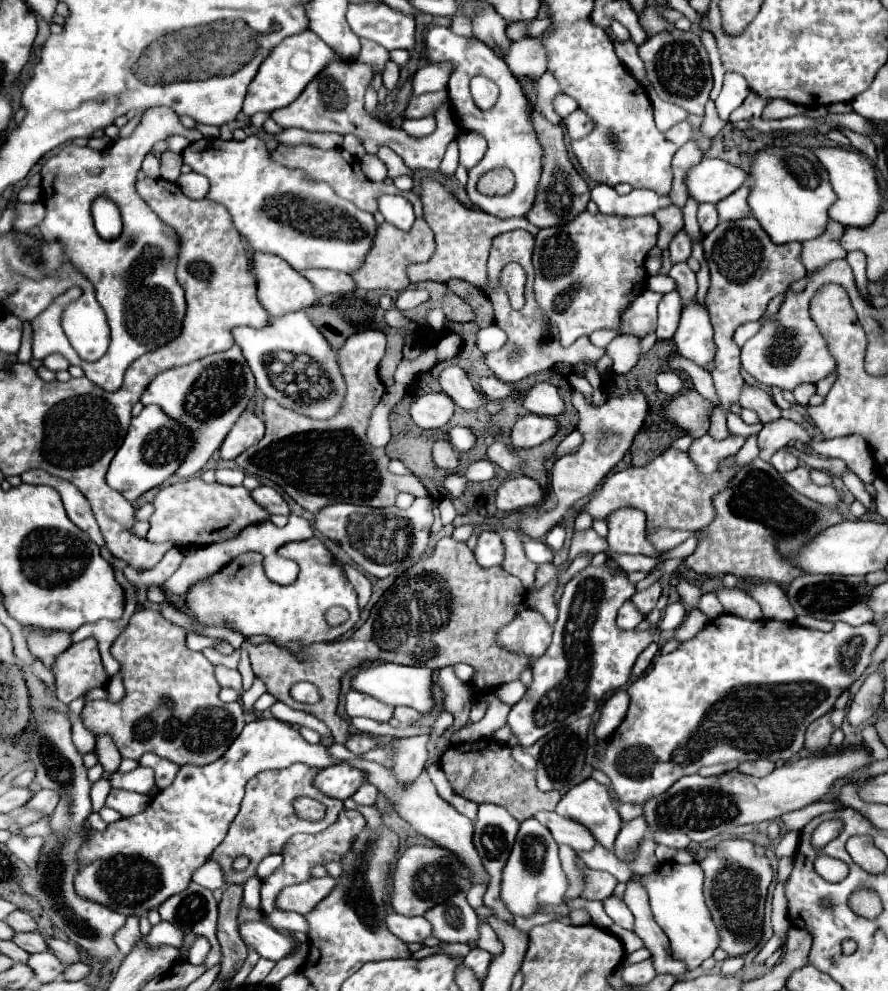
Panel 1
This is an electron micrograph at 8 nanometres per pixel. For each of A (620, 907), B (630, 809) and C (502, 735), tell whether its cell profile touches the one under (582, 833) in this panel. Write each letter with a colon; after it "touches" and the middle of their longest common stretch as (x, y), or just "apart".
A: apart
B: apart
C: apart

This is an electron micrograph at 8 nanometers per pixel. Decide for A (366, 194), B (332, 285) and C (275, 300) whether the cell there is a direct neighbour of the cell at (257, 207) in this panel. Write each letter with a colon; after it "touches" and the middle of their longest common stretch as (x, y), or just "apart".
A: touches (320, 181)
B: touches (327, 269)
C: touches (279, 257)

